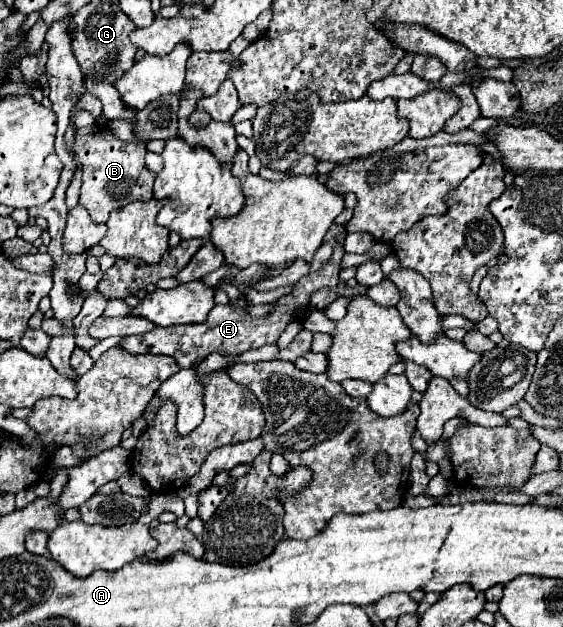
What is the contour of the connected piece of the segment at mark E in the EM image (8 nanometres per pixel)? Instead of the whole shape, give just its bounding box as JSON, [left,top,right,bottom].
[118,225,346,369]

